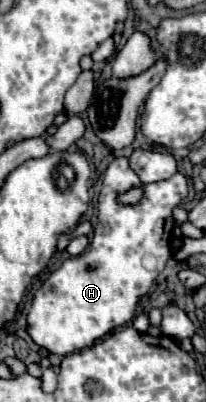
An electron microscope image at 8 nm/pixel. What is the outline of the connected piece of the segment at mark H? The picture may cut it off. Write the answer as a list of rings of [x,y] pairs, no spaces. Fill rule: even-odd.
[[[115,157],[105,175],[103,175],[103,189],[99,193],[97,201],[97,225],[93,227],[93,237],[89,241],[89,247],[67,261],[59,269],[55,269],[43,285],[35,291],[31,309],[27,313],[27,333],[31,339],[41,345],[43,349],[55,353],[55,355],[69,355],[75,353],[83,347],[93,345],[97,339],[107,335],[109,331],[127,325],[135,317],[135,307],[141,295],[149,291],[157,275],[163,271],[165,263],[171,259],[171,239],[173,239],[173,209],[181,205],[181,201],[187,197],[189,187],[187,187],[187,177],[183,173],[175,173],[169,179],[147,183],[143,201],[137,205],[119,205],[115,201],[117,193],[123,193],[135,185],[141,185],[137,173],[129,167],[127,157]]]

